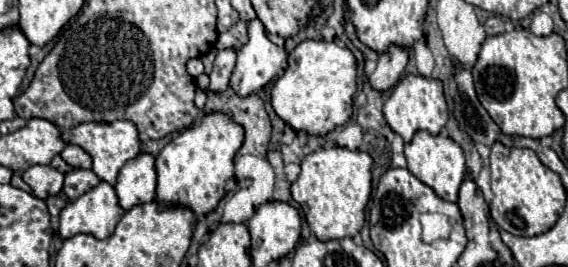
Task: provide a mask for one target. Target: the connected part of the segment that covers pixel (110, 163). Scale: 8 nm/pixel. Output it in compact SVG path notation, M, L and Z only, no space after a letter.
M112 121L112 123L80 123L72 129L62 131L62 139L70 145L78 145L82 147L90 157L92 157L92 171L108 181L110 185L116 185L118 179L118 171L122 169L122 165L128 159L134 159L140 153L140 139L138 139L138 131L136 125L130 121Z

